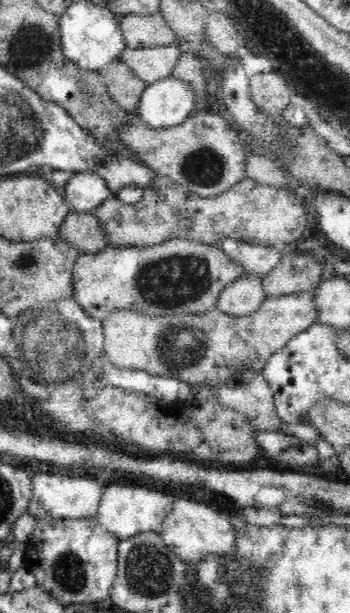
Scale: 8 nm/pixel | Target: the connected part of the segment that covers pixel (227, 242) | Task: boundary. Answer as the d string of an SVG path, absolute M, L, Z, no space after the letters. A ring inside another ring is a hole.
M221 238L218 246L235 264L240 264L247 277L266 275L283 258L278 246L248 240Z

